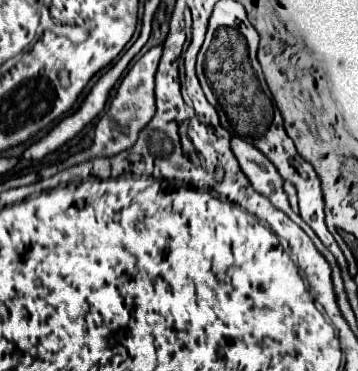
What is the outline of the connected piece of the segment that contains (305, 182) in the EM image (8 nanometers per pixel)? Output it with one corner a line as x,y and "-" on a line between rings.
286,162
280,166
286,166
286,168
280,168
282,178
290,180
296,186
302,220
316,232
316,236
322,240
324,246
332,248
336,242
324,224
324,198
322,198
320,180
314,168
310,168
306,162
302,166
298,166
296,162
294,164

